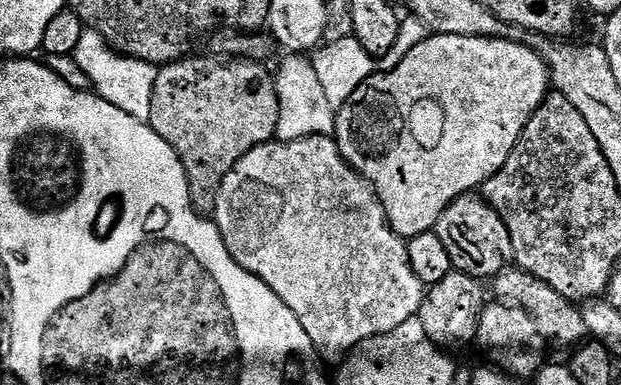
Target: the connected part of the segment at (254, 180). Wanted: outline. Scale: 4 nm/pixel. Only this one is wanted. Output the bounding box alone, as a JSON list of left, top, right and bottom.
[212,135,424,365]

